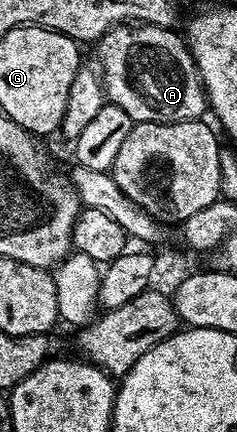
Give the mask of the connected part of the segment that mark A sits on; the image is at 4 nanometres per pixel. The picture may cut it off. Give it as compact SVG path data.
M119 24L100 37L95 45L100 55L98 71L102 77L104 95L117 104L133 122L141 124L177 124L187 120L199 120L206 112L204 86L200 83L200 72L183 35L171 28L159 28L153 24Z

